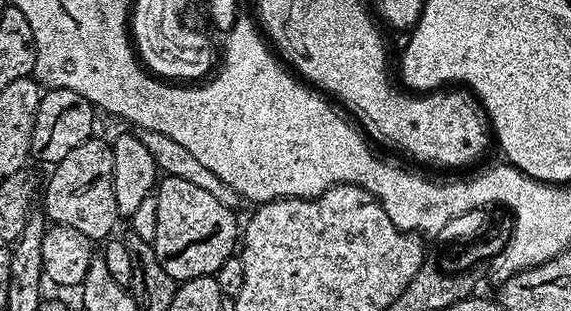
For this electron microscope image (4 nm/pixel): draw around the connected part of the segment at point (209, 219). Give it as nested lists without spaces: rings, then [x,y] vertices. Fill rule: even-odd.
[[[164,177],[158,183],[157,193],[157,232],[155,233],[155,255],[161,260],[161,268],[169,272],[176,283],[188,282],[191,278],[214,275],[233,257],[237,250],[237,239],[241,234],[240,223],[235,223],[236,211],[189,184],[189,180]]]

